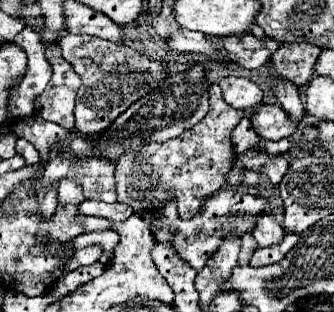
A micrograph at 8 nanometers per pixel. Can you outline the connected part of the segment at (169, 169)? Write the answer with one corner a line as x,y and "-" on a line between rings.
217,84
209,88
209,104
209,114
181,136
163,144
145,144
133,154
129,152
119,158
115,166
119,202
131,206
135,212
143,212
161,206
165,198
173,196
177,198
179,216
193,218
201,210
205,198
213,196
225,186
225,174
235,162
231,132
245,112
229,106
221,98
221,88

